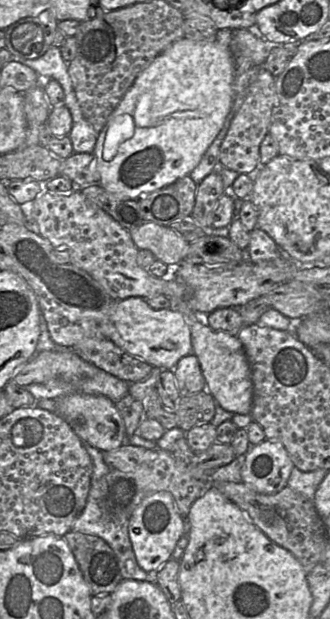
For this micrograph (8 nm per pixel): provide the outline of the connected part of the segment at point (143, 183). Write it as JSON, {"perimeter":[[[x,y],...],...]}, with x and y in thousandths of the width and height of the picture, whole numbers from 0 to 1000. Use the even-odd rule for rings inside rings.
{"perimeter":[[[555,60],[485,86],[470,95],[415,123],[400,139],[379,150],[364,166],[330,189],[321,202],[303,212],[282,249],[288,250],[288,271],[300,279],[300,299],[321,309],[397,323],[415,323],[427,317],[461,312],[539,289],[576,283],[603,265],[618,247],[645,231],[670,212],[682,194],[703,174],[709,160],[712,105],[694,79],[676,76],[658,66],[609,68]]]}

